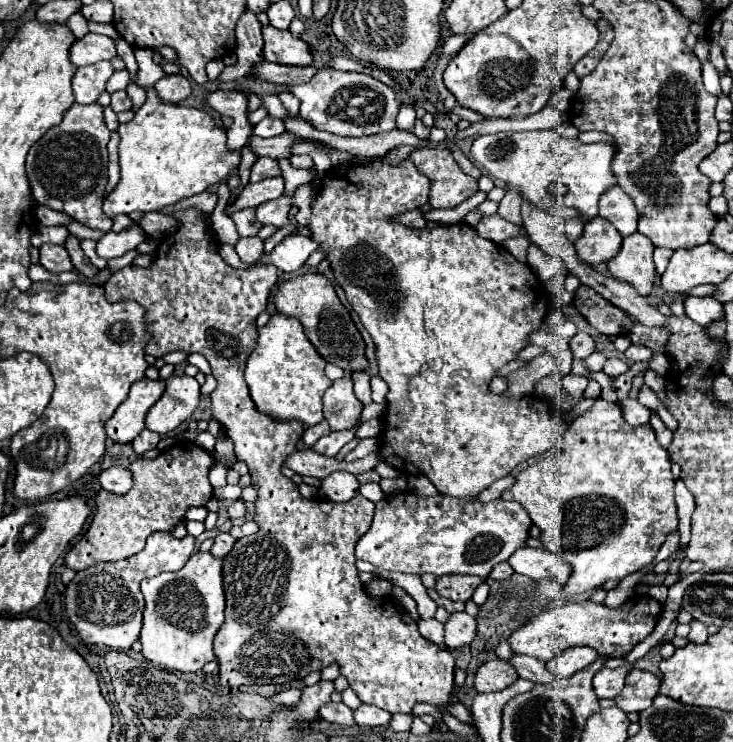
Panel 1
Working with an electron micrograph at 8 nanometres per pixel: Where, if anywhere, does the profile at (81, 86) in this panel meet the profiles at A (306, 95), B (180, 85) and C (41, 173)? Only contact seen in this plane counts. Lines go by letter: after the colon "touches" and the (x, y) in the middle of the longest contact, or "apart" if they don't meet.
A: apart
B: apart
C: touches (85, 104)

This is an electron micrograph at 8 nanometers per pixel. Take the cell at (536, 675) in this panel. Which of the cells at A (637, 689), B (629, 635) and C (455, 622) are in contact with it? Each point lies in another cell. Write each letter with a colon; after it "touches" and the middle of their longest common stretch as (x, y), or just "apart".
A: apart
B: touches (530, 656)
C: apart

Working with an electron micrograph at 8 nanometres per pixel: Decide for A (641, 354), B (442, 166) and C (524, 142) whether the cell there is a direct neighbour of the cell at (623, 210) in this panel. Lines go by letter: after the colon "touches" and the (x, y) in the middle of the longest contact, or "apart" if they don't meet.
A: apart
B: apart
C: touches (601, 195)

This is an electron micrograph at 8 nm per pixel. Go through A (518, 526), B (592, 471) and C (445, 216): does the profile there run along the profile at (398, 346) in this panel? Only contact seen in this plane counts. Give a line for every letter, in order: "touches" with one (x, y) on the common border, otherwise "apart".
A: touches (456, 496)
B: touches (563, 437)
C: touches (453, 224)

